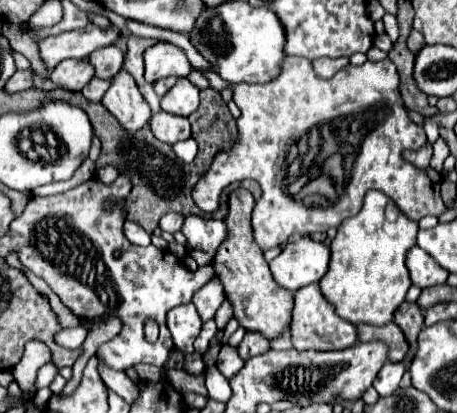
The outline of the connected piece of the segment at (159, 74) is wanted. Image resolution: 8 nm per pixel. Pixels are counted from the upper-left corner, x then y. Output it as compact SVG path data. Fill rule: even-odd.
M157 42L145 50L145 78L153 84L155 80L177 76L185 78L191 72L189 60L181 48L169 42Z

